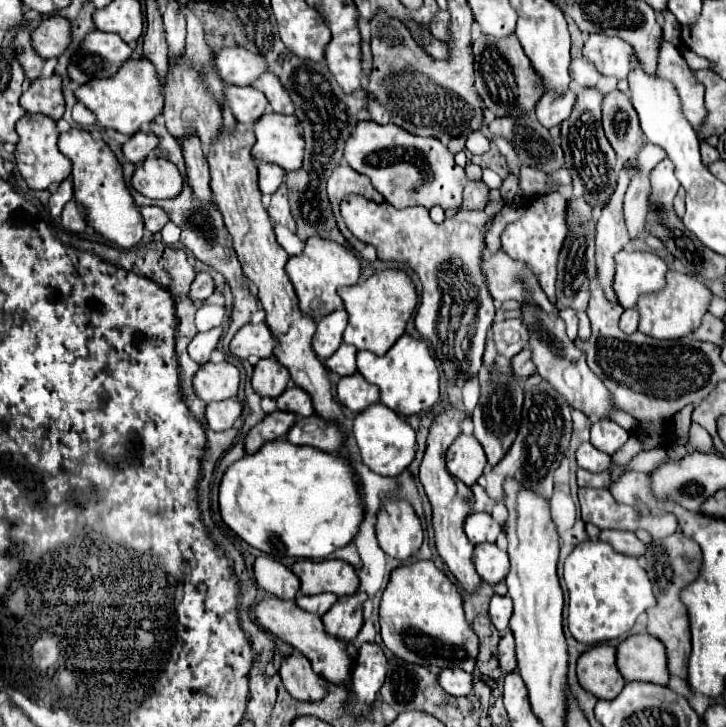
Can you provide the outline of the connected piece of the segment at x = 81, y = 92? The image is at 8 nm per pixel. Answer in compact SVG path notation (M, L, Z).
M146 58L126 60L126 64L122 64L114 76L96 78L82 84L80 88L76 88L74 96L78 102L82 102L88 110L94 112L102 128L112 128L126 136L132 136L142 124L152 122L164 106L164 96L162 96L162 90L158 88L154 66Z

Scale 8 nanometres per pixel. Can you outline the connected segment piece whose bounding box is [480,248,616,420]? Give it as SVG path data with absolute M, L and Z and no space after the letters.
M502 248L496 252L496 256L482 256L480 270L484 274L488 292L494 300L506 302L506 300L516 300L522 306L522 322L528 328L530 334L530 350L532 350L532 360L538 368L538 374L552 384L552 388L566 398L566 402L584 412L586 416L594 416L598 420L610 418L610 412L616 410L610 392L604 388L602 380L588 368L586 364L586 354L566 336L566 326L564 320L558 316L558 308L550 304L548 296L544 294L538 278L530 270L528 264L522 260L510 258Z

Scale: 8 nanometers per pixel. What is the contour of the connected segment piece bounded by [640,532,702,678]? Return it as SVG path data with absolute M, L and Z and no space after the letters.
M674 532L666 538L654 540L652 546L646 546L646 554L640 556L640 564L644 566L654 588L654 596L658 600L654 608L646 610L648 632L658 640L662 640L662 644L666 646L670 674L686 678L686 664L690 656L690 620L688 620L688 610L680 600L680 590L698 578L702 564L700 546L682 532Z

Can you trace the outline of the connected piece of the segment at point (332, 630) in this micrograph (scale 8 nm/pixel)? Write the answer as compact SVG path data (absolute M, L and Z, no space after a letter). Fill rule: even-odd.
M356 592L348 602L336 602L326 616L322 616L326 634L350 642L362 628L362 604L366 600L364 592Z

